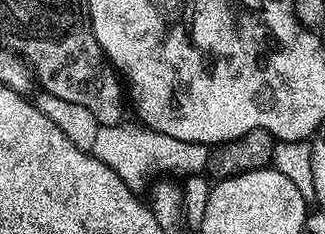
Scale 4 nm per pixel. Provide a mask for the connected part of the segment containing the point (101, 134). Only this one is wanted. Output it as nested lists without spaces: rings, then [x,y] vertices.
[[[129,120],[110,127],[98,126],[95,131],[93,146],[90,149],[92,155],[114,170],[134,193],[145,193],[149,189],[149,181],[155,179],[154,176],[160,172],[196,174],[200,171],[203,173],[207,169],[210,150],[205,144],[183,142],[182,139],[172,138],[170,135]]]

